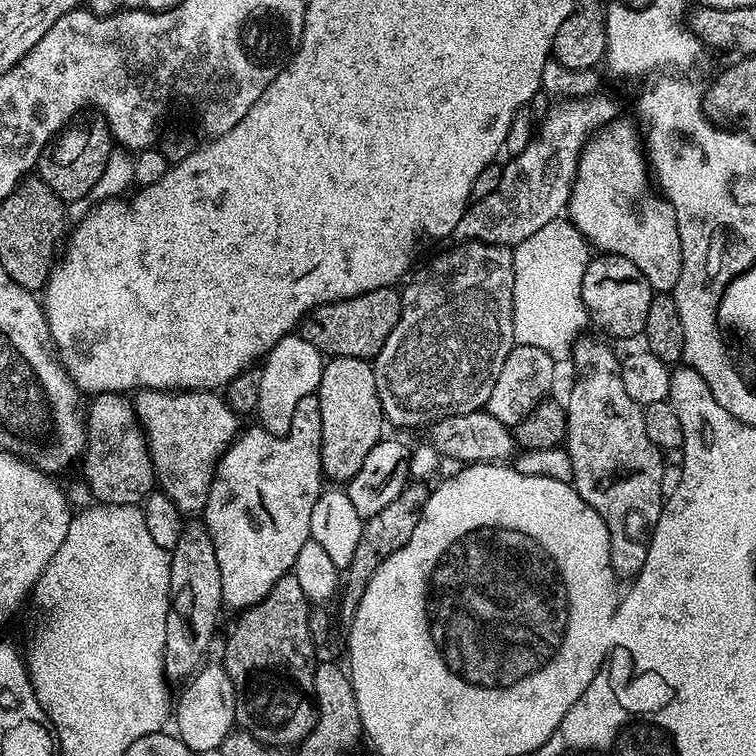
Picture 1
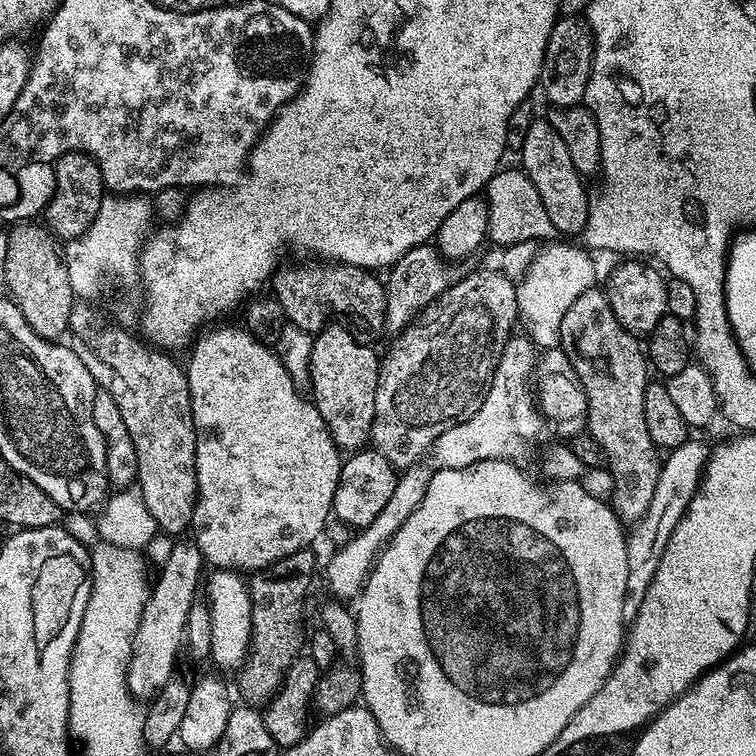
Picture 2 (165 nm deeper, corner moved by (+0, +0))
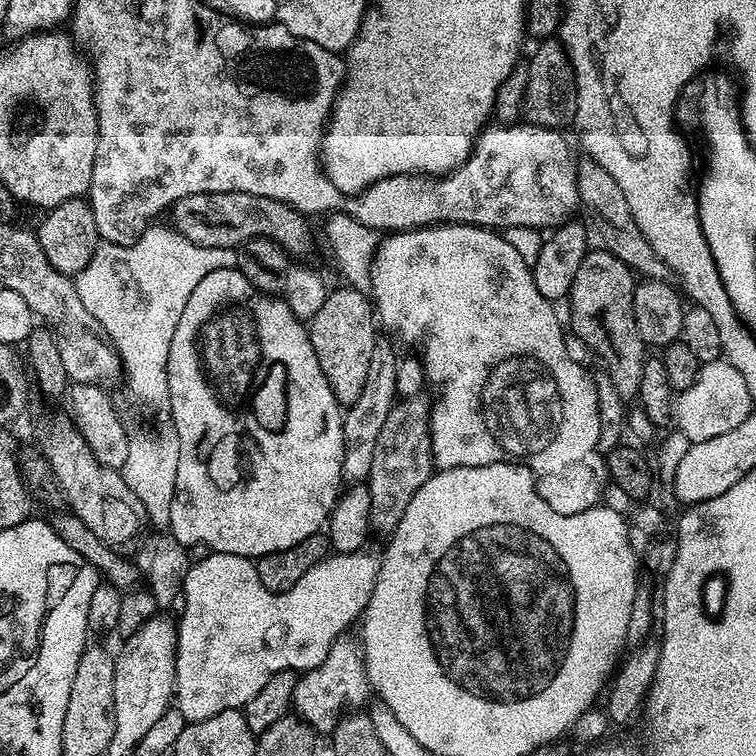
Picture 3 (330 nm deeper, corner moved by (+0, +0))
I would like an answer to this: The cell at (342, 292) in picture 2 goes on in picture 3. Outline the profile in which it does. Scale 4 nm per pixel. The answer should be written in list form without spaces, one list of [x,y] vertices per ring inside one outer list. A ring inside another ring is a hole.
[[[207,192],[190,194],[170,209],[171,227],[182,238],[198,246],[239,248],[249,240],[273,240],[288,252],[304,252],[312,244],[312,232],[308,229],[309,217],[290,205],[258,194],[241,192]]]

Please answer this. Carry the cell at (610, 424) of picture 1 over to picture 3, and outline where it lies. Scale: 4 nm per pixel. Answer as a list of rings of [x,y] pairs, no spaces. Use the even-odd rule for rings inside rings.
[[[589,250],[578,267],[570,293],[572,332],[604,363],[614,390],[624,402],[637,395],[646,359],[646,345],[634,322],[634,290],[638,280],[625,262],[605,250]]]

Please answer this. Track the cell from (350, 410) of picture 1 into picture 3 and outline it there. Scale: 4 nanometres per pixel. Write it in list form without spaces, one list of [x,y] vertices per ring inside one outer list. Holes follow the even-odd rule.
[[[350,285],[331,289],[322,307],[314,318],[308,321],[308,337],[314,348],[315,357],[322,367],[330,388],[342,406],[353,404],[362,392],[366,382],[367,367],[370,366],[370,355],[376,345],[378,329],[376,315],[369,297]]]

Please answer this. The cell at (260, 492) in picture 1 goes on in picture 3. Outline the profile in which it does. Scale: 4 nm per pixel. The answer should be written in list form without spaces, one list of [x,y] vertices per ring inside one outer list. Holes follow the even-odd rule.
[[[236,268],[214,270],[194,286],[194,294],[178,318],[174,338],[170,338],[168,355],[168,398],[170,419],[178,434],[178,470],[176,471],[176,496],[170,502],[171,535],[185,546],[205,544],[205,549],[226,554],[238,554],[249,558],[259,558],[298,546],[306,538],[317,535],[327,525],[332,508],[342,491],[342,454],[344,453],[344,417],[342,406],[337,402],[330,382],[322,372],[315,357],[308,329],[290,310],[283,298],[276,294],[258,291]]]

